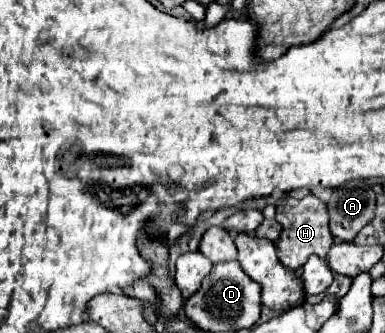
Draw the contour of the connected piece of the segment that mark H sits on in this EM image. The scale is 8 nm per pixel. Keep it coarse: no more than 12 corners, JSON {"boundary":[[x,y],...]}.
{"boundary":[[313,194],[287,198],[277,258],[295,272],[333,244],[327,206]]}

